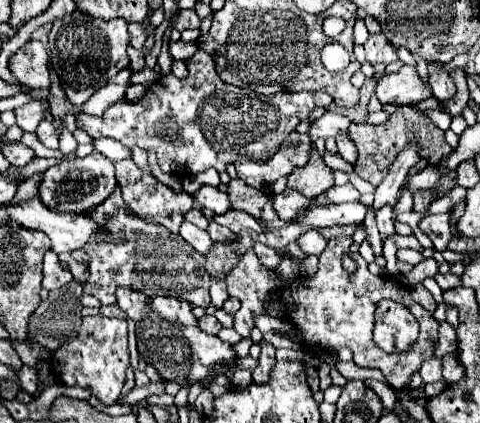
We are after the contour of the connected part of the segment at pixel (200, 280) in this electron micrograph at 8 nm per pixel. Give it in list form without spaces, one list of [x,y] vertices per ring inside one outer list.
[[[118,187],[106,203],[100,203],[94,211],[86,211],[84,217],[94,219],[94,223],[110,235],[108,241],[102,239],[100,243],[88,243],[84,247],[90,257],[90,277],[83,286],[84,293],[98,297],[102,305],[116,305],[116,289],[130,287],[146,295],[170,295],[192,305],[210,305],[210,275],[204,271],[206,257],[194,251],[194,247],[190,247],[190,243],[186,243],[178,233],[170,233],[162,225],[138,219],[138,215],[124,205]]]

